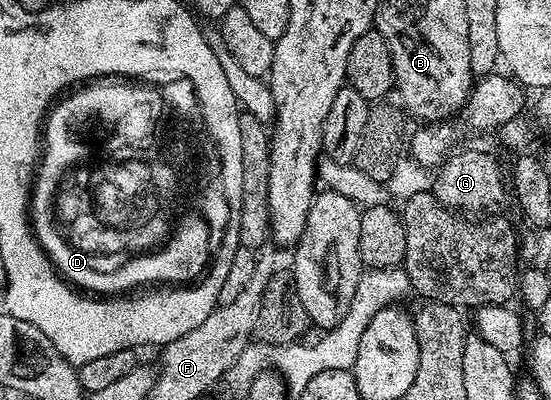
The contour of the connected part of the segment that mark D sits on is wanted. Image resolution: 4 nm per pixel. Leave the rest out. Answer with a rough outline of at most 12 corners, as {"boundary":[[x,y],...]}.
{"boundary":[[186,74],[62,82],[26,230],[82,302],[198,290],[231,199]]}

